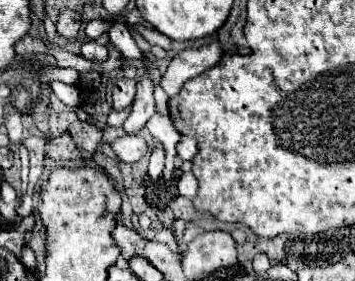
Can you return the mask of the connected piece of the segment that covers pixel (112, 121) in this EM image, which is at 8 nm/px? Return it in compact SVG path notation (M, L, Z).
M131 106L122 111L112 109L107 118L107 125L110 127L122 127L131 110Z

